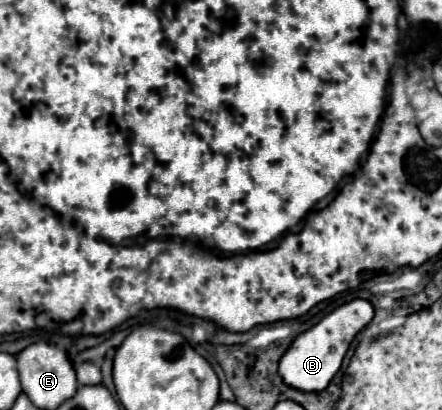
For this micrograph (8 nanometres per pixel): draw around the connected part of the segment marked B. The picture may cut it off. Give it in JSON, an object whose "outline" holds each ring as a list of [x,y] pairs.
{"outline":[[[353,299],[329,315],[325,315],[317,325],[297,335],[285,355],[279,361],[279,377],[285,385],[299,391],[323,391],[341,367],[341,361],[349,349],[353,337],[373,319],[373,305],[367,299]]]}

